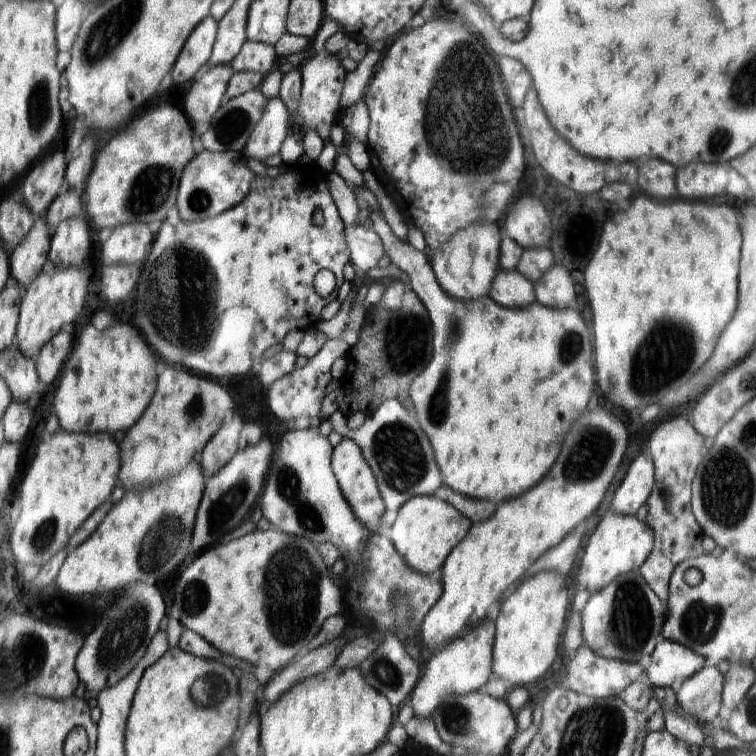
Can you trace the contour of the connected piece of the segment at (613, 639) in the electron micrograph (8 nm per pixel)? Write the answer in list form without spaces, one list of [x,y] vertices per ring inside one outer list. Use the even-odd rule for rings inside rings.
[[[638,571],[623,573],[610,585],[592,593],[581,612],[583,641],[595,653],[608,659],[639,663],[645,655],[652,655],[662,637],[664,603]]]

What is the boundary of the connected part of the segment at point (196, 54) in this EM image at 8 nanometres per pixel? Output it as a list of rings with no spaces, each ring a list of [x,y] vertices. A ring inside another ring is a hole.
[[[207,17],[198,30],[194,30],[194,38],[186,42],[186,50],[182,50],[182,58],[178,58],[178,66],[174,66],[170,82],[188,82],[192,76],[200,71],[200,66],[210,58],[210,52],[216,37],[216,22]]]

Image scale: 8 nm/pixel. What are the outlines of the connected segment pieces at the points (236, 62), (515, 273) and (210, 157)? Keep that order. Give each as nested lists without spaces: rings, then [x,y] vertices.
[[[247,40],[238,55],[231,61],[230,66],[235,72],[244,70],[256,73],[270,72],[276,60],[276,52],[272,44]]]
[[[500,268],[488,297],[509,308],[526,307],[536,301],[532,282],[516,269]]]
[[[207,149],[198,152],[198,158],[190,162],[181,175],[181,190],[178,194],[178,210],[182,222],[203,220],[208,216],[217,216],[238,205],[249,192],[250,184],[256,176],[247,166],[244,154],[235,151],[214,153]]]

